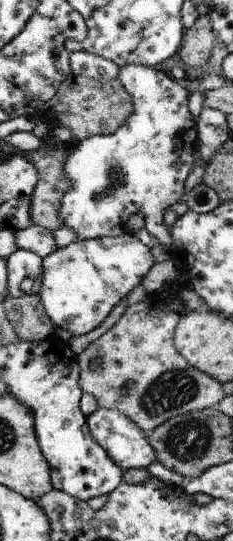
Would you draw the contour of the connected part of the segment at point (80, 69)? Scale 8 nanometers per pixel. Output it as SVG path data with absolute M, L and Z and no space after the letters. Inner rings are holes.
M89 51L72 52L69 58L72 64L72 74L87 78L96 78L96 80L112 80L117 78L121 68L109 59L90 54Z

